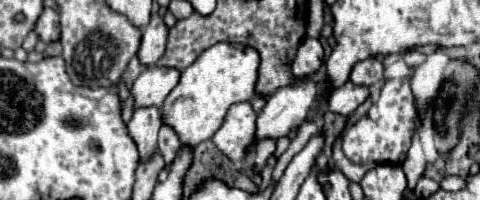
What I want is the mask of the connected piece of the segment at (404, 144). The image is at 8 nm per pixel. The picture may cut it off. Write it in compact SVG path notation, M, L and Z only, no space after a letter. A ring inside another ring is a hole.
M411 74L405 78L387 80L375 106L371 106L371 110L363 118L359 118L355 126L347 128L343 136L343 152L355 164L403 164L407 150L411 148L411 138L417 124L419 110L411 92Z

